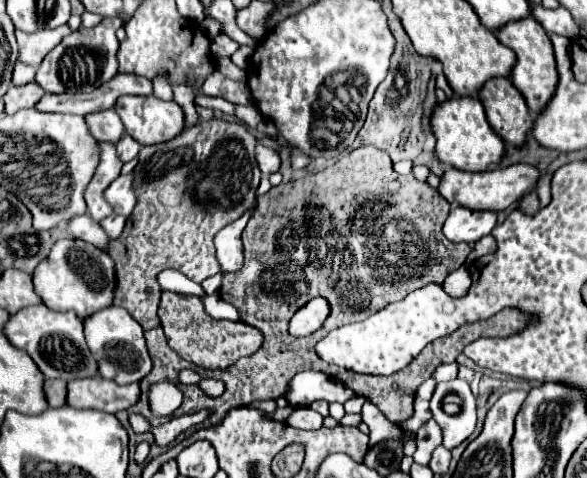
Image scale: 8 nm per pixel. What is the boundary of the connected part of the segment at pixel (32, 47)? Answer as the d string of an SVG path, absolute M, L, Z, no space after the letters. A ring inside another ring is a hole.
M61 25L57 29L41 29L37 33L25 33L17 29L19 61L25 65L41 65L45 55L55 49L69 33L73 31L67 25Z

